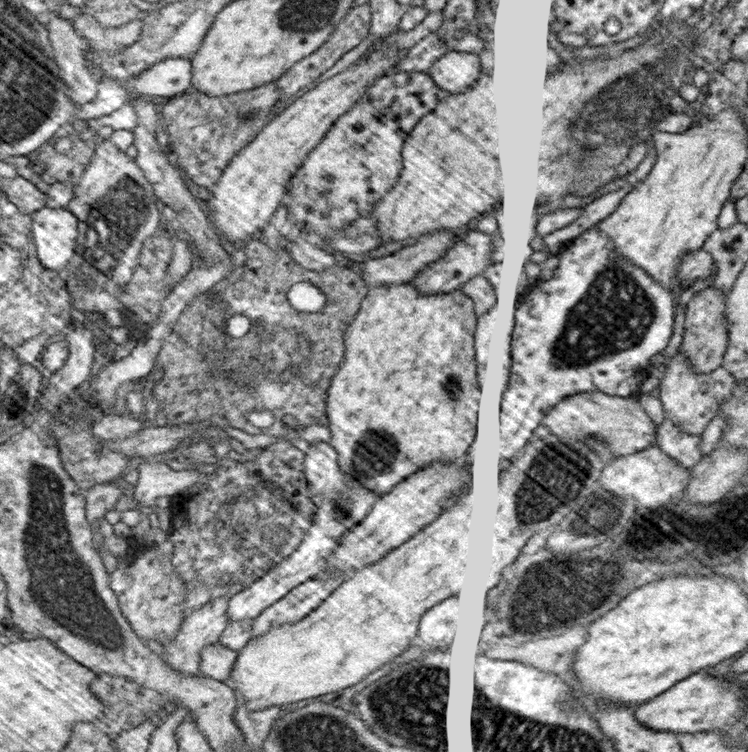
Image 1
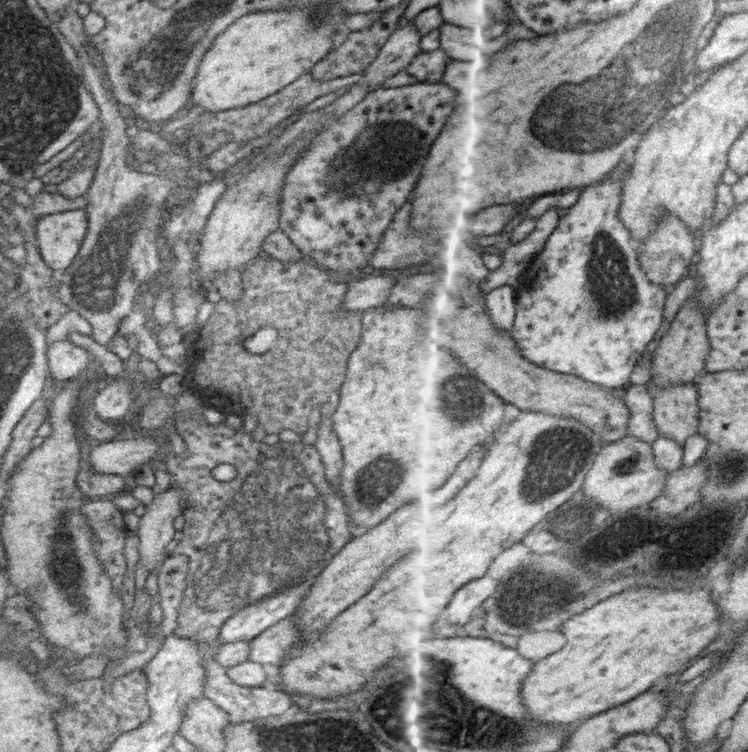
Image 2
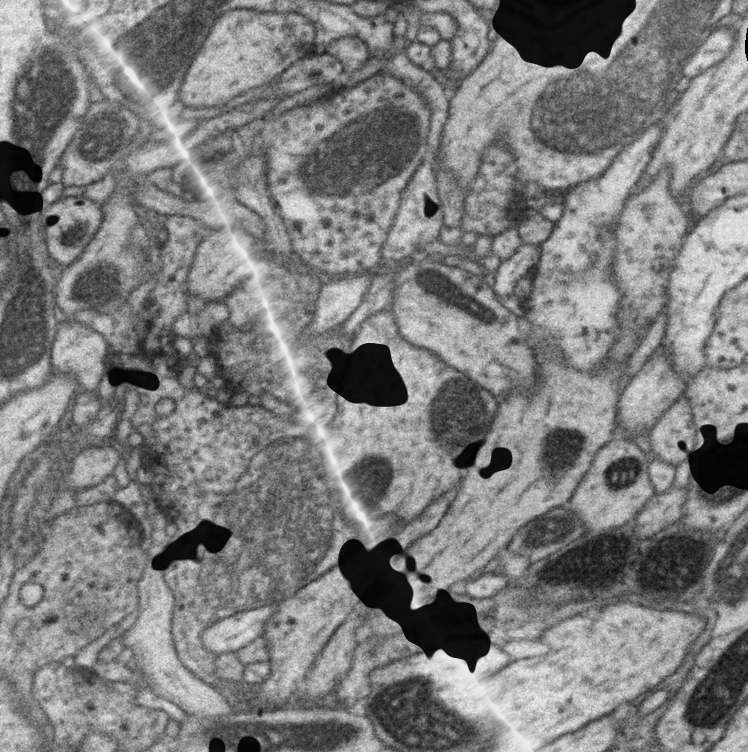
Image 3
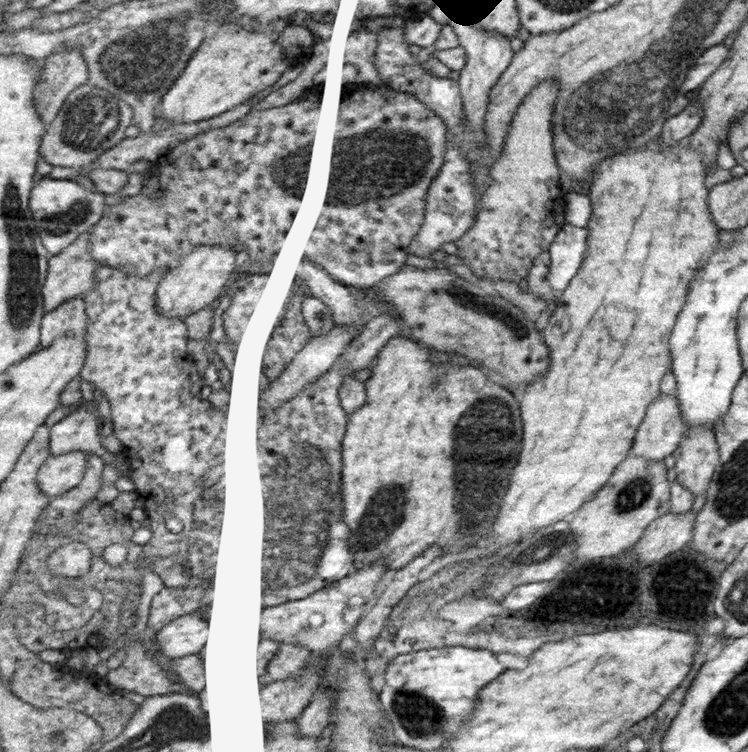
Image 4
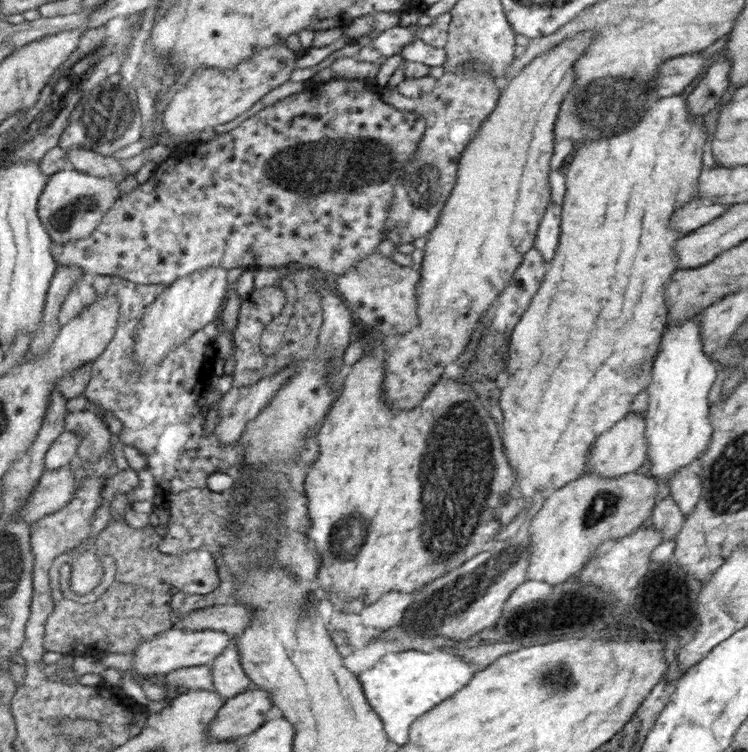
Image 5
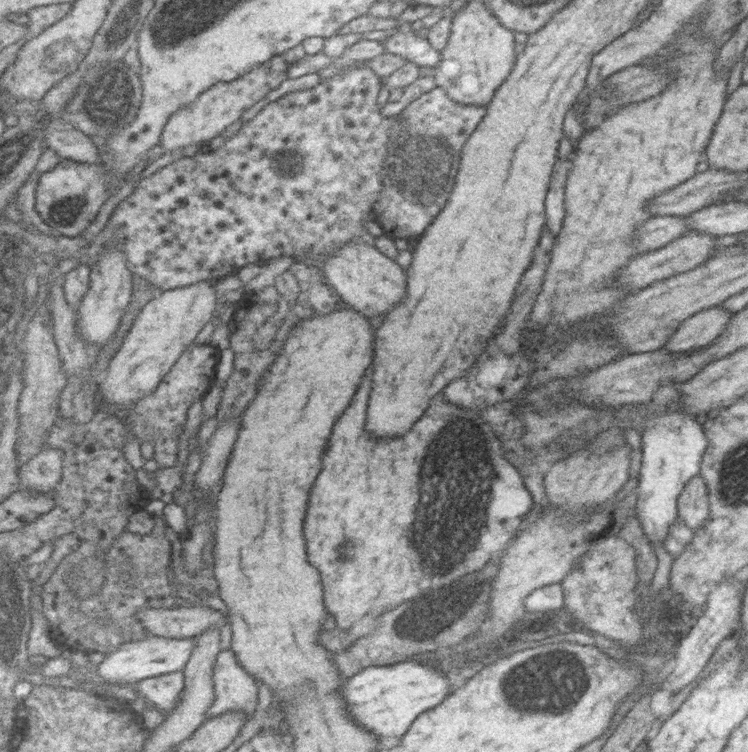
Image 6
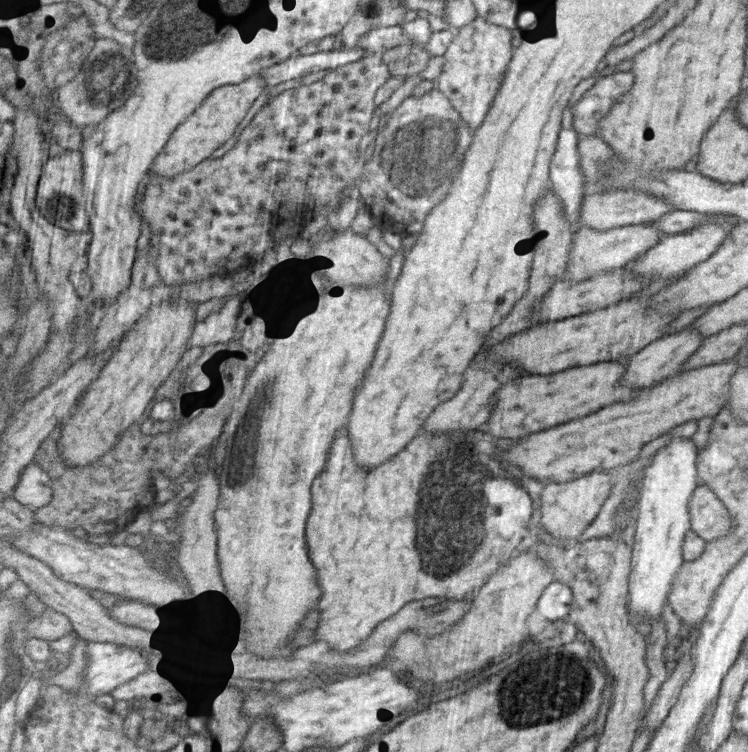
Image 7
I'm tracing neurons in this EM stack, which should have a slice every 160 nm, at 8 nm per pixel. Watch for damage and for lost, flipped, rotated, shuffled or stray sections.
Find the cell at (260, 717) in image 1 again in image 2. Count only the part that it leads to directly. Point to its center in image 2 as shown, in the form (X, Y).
(244, 704)

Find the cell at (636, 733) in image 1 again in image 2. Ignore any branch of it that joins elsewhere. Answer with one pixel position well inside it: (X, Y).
(652, 750)

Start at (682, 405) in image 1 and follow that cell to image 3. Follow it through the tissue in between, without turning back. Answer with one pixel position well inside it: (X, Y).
(671, 439)

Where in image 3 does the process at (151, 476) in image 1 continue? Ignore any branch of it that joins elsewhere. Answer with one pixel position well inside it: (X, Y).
(155, 654)

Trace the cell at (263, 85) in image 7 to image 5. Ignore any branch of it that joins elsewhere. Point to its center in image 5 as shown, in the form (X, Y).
(213, 98)

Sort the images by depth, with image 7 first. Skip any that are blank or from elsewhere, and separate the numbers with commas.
7, 6, 5, 4, 3, 2, 1

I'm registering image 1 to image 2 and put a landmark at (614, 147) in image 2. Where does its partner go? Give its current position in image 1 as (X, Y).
(627, 155)

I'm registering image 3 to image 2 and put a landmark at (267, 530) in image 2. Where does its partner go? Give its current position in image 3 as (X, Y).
(272, 529)

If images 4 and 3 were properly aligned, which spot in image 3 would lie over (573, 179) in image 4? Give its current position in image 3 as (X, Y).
(551, 170)

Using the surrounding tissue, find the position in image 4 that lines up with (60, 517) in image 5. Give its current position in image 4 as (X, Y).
(50, 516)

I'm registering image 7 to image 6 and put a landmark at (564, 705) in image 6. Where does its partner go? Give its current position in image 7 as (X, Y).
(564, 705)

